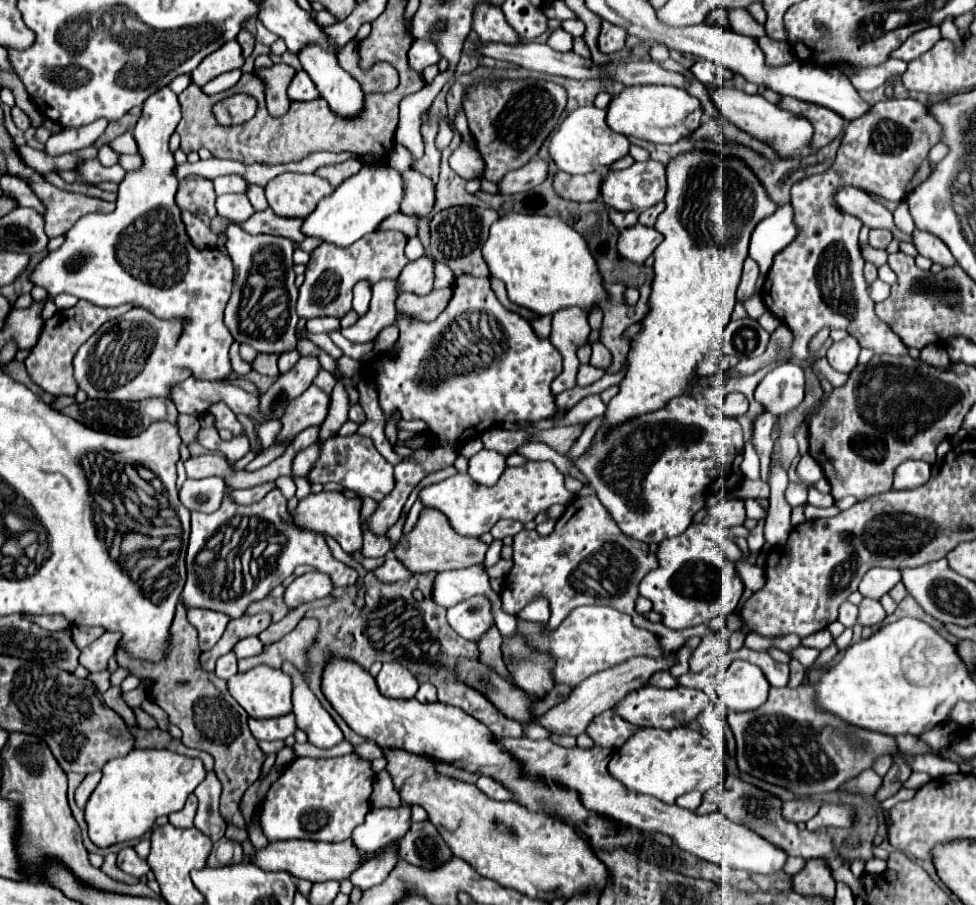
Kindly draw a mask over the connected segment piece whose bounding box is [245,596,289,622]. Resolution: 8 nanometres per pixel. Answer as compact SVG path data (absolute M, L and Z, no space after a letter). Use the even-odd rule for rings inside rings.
M269 596L269 598L261 600L261 602L251 604L245 614L257 614L257 612L269 612L271 618L273 618L273 622L277 622L277 620L281 620L289 612L289 608L285 606L283 598L271 598Z

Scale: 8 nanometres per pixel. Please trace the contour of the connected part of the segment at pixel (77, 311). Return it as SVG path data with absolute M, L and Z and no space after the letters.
M79 300L77 306L55 312L55 316L43 324L43 332L41 332L37 346L25 358L25 368L27 368L27 374L31 376L31 380L53 396L61 396L61 394L73 396L77 392L77 382L73 378L73 366L71 366L75 352L101 324L125 314L131 308L133 306L129 306L129 304L117 306L117 308L101 308L101 306L89 304L85 300Z

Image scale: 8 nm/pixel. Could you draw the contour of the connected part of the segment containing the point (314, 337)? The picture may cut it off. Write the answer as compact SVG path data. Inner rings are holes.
M303 330L303 334L305 334L307 338L309 338L319 348L331 355L334 359L338 359L343 355L341 349L332 342L327 334L312 334L307 332L307 330Z

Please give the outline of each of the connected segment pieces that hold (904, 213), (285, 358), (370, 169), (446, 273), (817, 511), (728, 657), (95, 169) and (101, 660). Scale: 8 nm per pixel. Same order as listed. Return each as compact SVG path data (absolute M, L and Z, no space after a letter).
M905 200L899 202L897 210L893 212L893 220L895 220L895 226L897 226L903 234L911 234L911 232L915 230L915 224L913 224L913 220L911 220L911 214L909 214L909 210L907 210L907 202L905 202Z
M291 350L291 352L287 352L287 354L281 354L279 356L279 372L281 374L285 374L285 372L289 372L291 368L293 368L293 364L299 360L299 352L297 350Z
M371 164L363 166L357 174L347 178L335 192L323 198L313 214L309 214L303 222L303 234L319 236L323 242L331 242L337 246L349 246L361 236L377 230L381 220L399 212L401 200L405 196L405 182L399 170L389 164Z
M437 264L435 266L435 288L445 288L445 286L451 286L455 280L453 272L449 266L443 266L443 264Z
M806 505L804 515L806 520L815 520L823 517L832 517L839 514L841 511L836 507L832 506L829 508L819 508L812 505Z
M743 646L741 650L737 650L737 652L727 652L727 654L723 656L723 668L727 668L727 664L733 662L733 660L737 660L737 658L747 660L747 662L759 666L771 686L783 688L783 686L789 684L789 666L775 662L767 652L763 652L763 650L757 652L757 650L751 650L751 648L745 648L745 646Z
M83 160L75 170L69 174L61 174L65 182L85 182L85 184L99 184L105 180L121 182L125 176L125 170L117 164L111 168L105 168L99 164L99 160Z
M105 632L93 644L89 644L87 648L81 650L79 664L85 666L89 670L89 674L105 670L107 668L107 660L115 654L119 638L121 638L121 634L117 634L117 632Z

